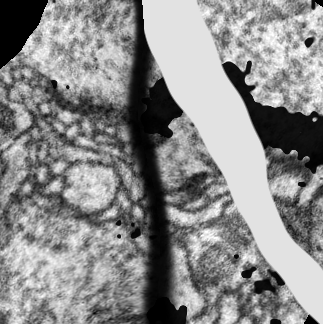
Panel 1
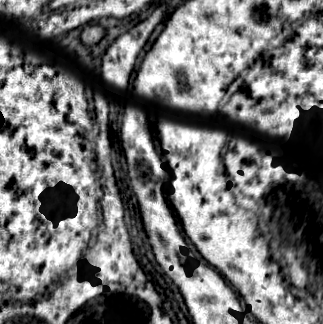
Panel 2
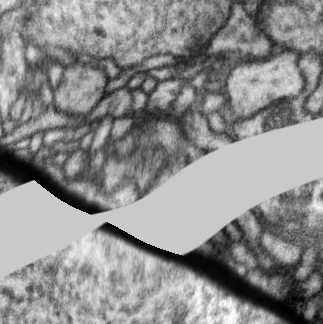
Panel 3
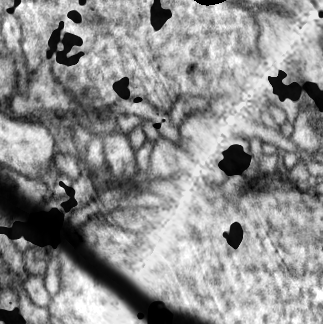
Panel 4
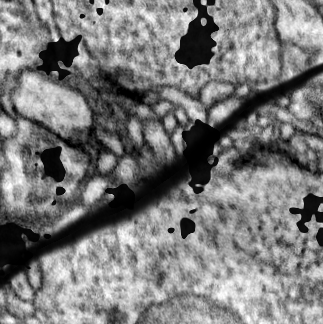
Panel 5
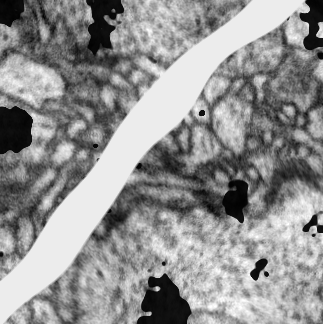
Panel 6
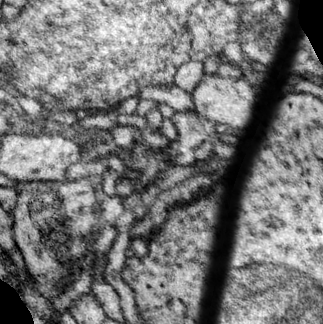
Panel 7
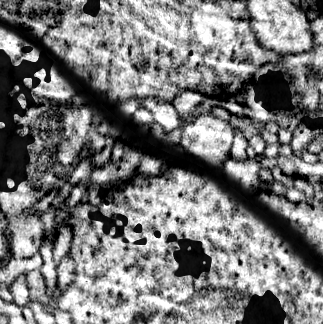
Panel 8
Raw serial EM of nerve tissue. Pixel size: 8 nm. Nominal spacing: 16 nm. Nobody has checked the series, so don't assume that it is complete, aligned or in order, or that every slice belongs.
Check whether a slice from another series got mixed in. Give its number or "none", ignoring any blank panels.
2

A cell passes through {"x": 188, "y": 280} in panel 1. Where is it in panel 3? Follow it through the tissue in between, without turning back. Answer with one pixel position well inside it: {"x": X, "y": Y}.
{"x": 255, "y": 85}

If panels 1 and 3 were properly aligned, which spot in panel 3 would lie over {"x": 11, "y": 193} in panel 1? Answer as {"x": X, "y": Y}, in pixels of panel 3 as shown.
{"x": 20, "y": 36}

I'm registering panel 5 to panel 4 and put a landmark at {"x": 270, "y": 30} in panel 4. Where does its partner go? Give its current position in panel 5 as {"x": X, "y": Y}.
{"x": 287, "y": 11}

